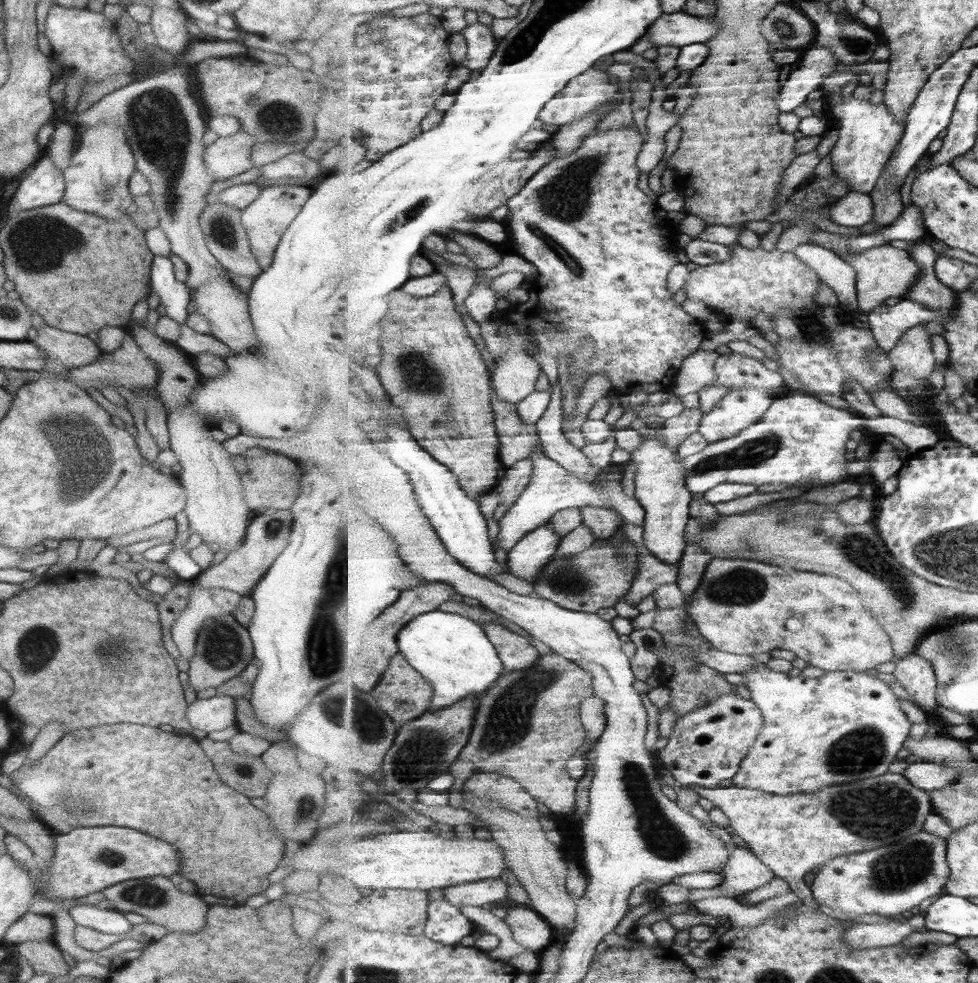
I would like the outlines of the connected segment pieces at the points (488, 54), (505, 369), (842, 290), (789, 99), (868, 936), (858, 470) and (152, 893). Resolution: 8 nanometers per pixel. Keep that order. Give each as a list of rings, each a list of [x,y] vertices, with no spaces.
[[[483,23],[468,25],[463,31],[469,44],[469,55],[464,66],[470,69],[474,75],[490,67],[490,62],[496,56],[499,43],[494,37],[491,26]]]
[[[509,352],[497,367],[493,376],[493,386],[502,400],[518,404],[538,388],[541,365],[528,354]]]
[[[814,242],[800,245],[795,253],[820,273],[822,282],[834,290],[841,306],[849,311],[860,310],[858,271],[846,259]]]
[[[820,43],[803,51],[802,61],[796,66],[796,70],[780,90],[778,106],[782,112],[794,112],[796,108],[806,104],[811,92],[823,90],[826,78],[833,79],[844,68],[835,50]]]
[[[925,915],[908,919],[907,923],[889,919],[889,923],[860,923],[850,927],[845,934],[845,942],[851,948],[880,948],[902,945],[904,938],[912,932],[926,927]]]
[[[880,440],[872,456],[848,461],[848,475],[856,478],[868,472],[875,480],[884,484],[904,468],[906,461],[897,453],[894,444]]]
[[[149,876],[145,879],[128,879],[101,890],[100,895],[108,899],[111,907],[123,912],[136,912],[151,923],[165,926],[169,932],[198,932],[207,923],[210,906],[198,894],[183,893],[165,876]]]

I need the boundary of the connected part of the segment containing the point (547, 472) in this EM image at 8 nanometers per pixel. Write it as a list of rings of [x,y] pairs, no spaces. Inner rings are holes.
[[[544,452],[534,453],[532,456],[536,463],[536,472],[529,487],[524,491],[520,500],[500,519],[501,531],[496,548],[512,553],[520,541],[531,532],[542,528],[558,514],[558,511],[569,508],[582,508],[582,506],[600,506],[618,509],[625,521],[630,524],[644,524],[647,521],[646,507],[637,497],[628,497],[624,492],[624,468],[606,467],[605,472],[597,480],[584,480],[578,478],[565,466],[550,458]]]

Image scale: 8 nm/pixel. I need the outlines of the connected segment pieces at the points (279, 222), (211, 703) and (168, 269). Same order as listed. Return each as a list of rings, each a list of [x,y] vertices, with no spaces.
[[[271,185],[261,189],[261,195],[256,197],[254,202],[241,212],[241,222],[247,232],[252,254],[264,273],[272,266],[275,250],[280,244],[284,231],[296,219],[301,212],[302,206],[308,201],[312,194],[312,185]]]
[[[215,695],[188,705],[186,716],[195,731],[209,733],[237,726],[236,711],[234,697]]]
[[[153,255],[151,264],[152,291],[160,297],[160,305],[164,306],[164,314],[178,324],[187,324],[188,304],[191,293],[184,282],[175,279],[174,263],[170,257]]]

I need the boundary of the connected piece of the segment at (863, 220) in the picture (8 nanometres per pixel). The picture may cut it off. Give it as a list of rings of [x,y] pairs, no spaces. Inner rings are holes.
[[[850,190],[836,204],[830,220],[847,227],[866,226],[874,221],[876,208],[871,194]]]

